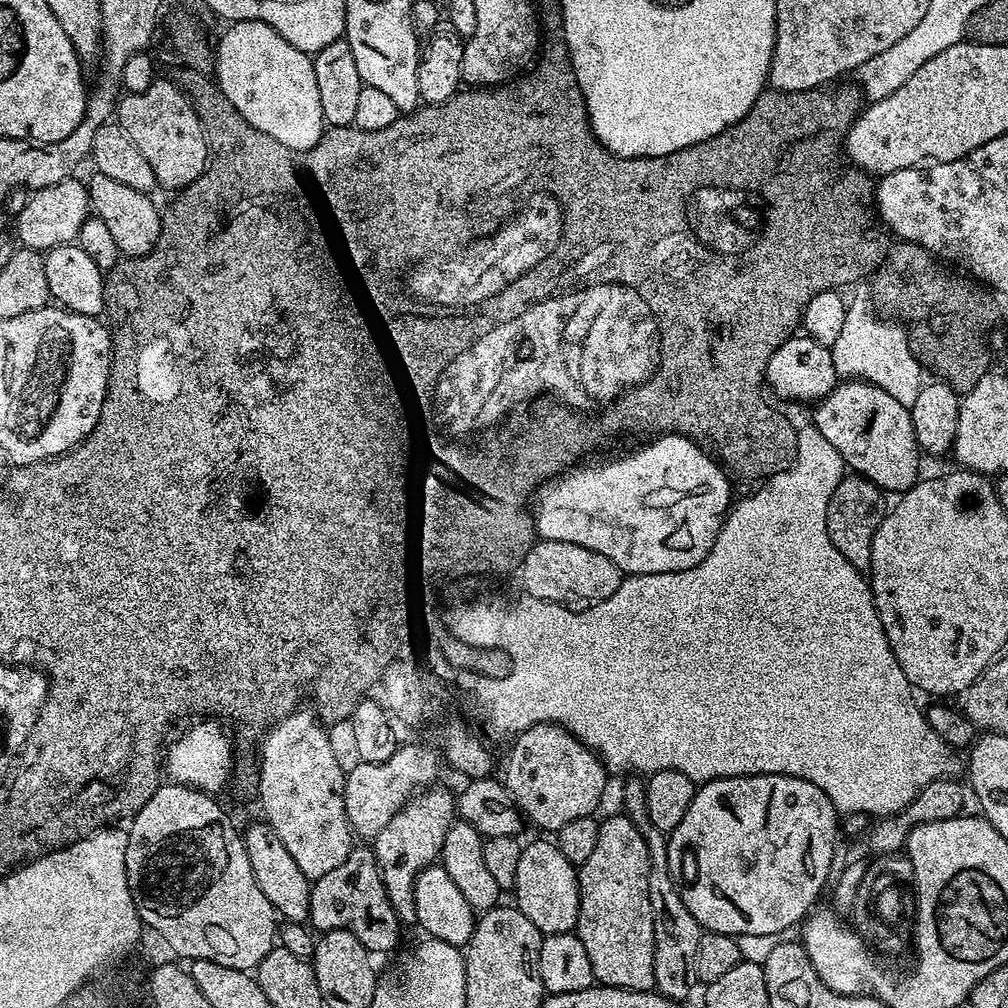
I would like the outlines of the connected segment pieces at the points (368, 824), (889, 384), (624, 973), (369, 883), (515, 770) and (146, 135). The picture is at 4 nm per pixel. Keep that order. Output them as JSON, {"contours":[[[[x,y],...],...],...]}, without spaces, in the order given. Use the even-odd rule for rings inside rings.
{"contours":[[[[401,743],[396,752],[380,764],[356,762],[352,769],[347,769],[342,793],[344,814],[348,817],[349,829],[357,837],[375,838],[378,830],[390,822],[390,818],[417,790],[437,783],[436,775],[442,769],[442,760],[433,752],[424,744]]],[[[865,295],[849,301],[842,334],[838,334],[838,342],[830,346],[834,366],[841,377],[864,380],[886,390],[886,394],[898,398],[898,402],[911,406],[914,398],[918,398],[922,383],[921,363],[910,350],[908,334],[903,327],[891,319],[876,317],[872,312],[873,305]]],[[[626,814],[619,815],[603,817],[600,820],[598,842],[594,845],[594,851],[590,853],[590,858],[586,858],[584,864],[579,865],[580,909],[574,931],[577,938],[582,942],[582,946],[586,946],[586,955],[590,957],[592,978],[597,985],[605,988],[628,988],[632,992],[650,992],[655,989],[656,983],[654,982],[654,914],[650,910],[650,890],[648,889],[648,847],[642,834],[634,826],[632,819]]],[[[353,847],[342,866],[315,877],[308,894],[307,923],[320,934],[345,928],[373,954],[388,952],[399,942],[402,922],[390,906],[371,847]]],[[[536,724],[519,733],[512,740],[512,749],[504,760],[504,776],[502,782],[508,788],[516,807],[520,809],[523,819],[537,824],[544,834],[555,834],[566,826],[566,822],[574,822],[574,818],[586,818],[593,815],[604,796],[604,787],[608,784],[609,773],[603,761],[582,741],[576,739],[566,728],[557,724]]],[[[157,78],[146,90],[121,95],[116,106],[115,119],[126,130],[126,134],[130,134],[138,150],[146,157],[146,162],[150,162],[156,183],[161,189],[164,187],[179,190],[190,186],[207,168],[210,159],[208,136],[204,133],[194,106],[188,101],[188,95],[178,85],[173,84],[171,79]]]]}

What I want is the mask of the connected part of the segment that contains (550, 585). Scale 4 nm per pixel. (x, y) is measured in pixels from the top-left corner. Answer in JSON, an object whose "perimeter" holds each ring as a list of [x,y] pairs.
{"perimeter":[[[539,539],[535,543],[534,548],[525,551],[518,570],[523,586],[521,589],[529,596],[556,603],[582,600],[581,603],[589,604],[612,596],[623,580],[620,568],[597,551],[587,550],[576,543],[553,540]]]}

